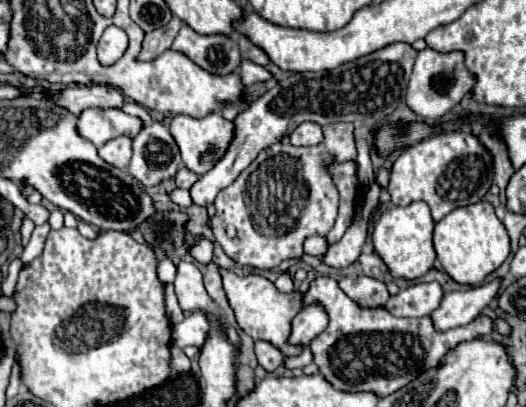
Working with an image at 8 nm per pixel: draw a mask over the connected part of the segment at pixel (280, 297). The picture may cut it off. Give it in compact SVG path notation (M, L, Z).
M220 269L222 273L222 281L224 281L224 289L228 295L228 301L236 313L238 325L242 327L244 333L248 333L254 341L268 341L274 347L278 347L286 357L290 355L298 355L302 351L302 347L292 345L288 341L290 337L290 325L292 319L296 317L296 313L304 307L302 305L302 293L292 291L292 293L280 293L276 289L276 285L272 281L268 281L262 275L246 275L246 277L238 277L234 273L230 273L228 269Z

